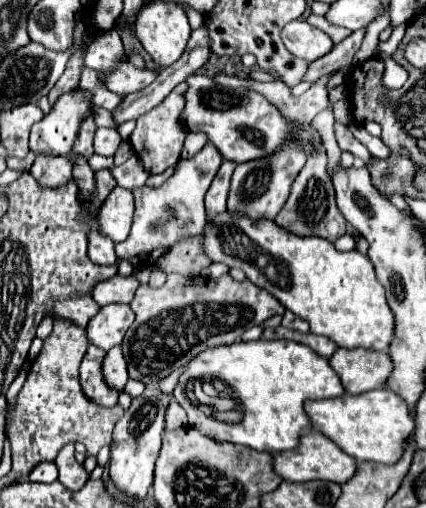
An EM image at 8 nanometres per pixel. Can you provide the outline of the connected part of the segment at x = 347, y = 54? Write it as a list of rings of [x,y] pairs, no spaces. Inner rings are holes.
[[[366,29],[354,31],[342,43],[334,45],[334,49],[328,55],[324,55],[324,57],[308,63],[308,71],[304,75],[304,81],[310,81],[312,83],[312,81],[316,81],[318,77],[322,77],[326,73],[334,73],[334,71],[352,67],[352,59],[356,55],[356,51],[360,49],[364,35],[366,35]]]

